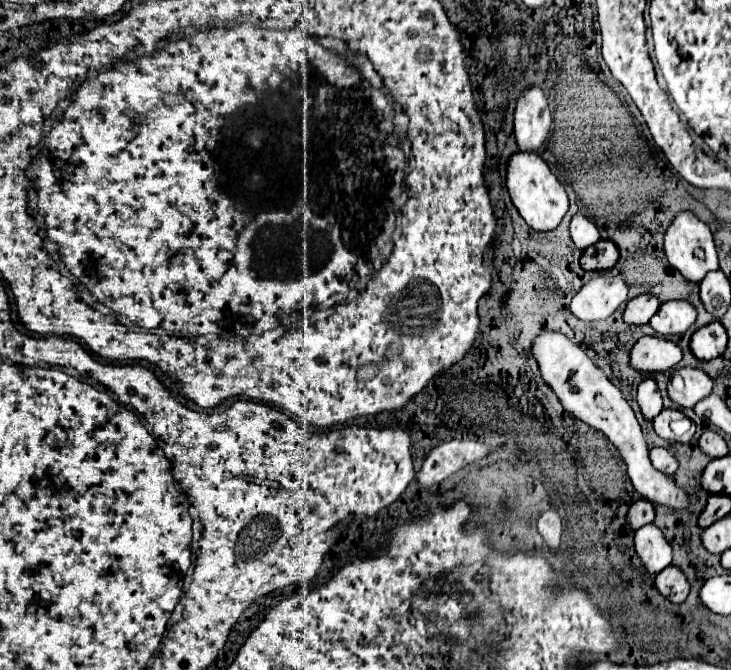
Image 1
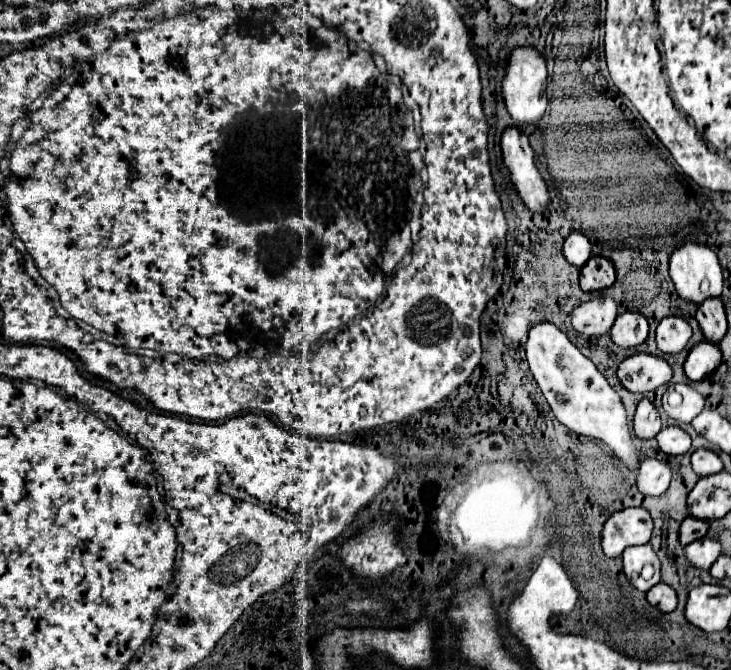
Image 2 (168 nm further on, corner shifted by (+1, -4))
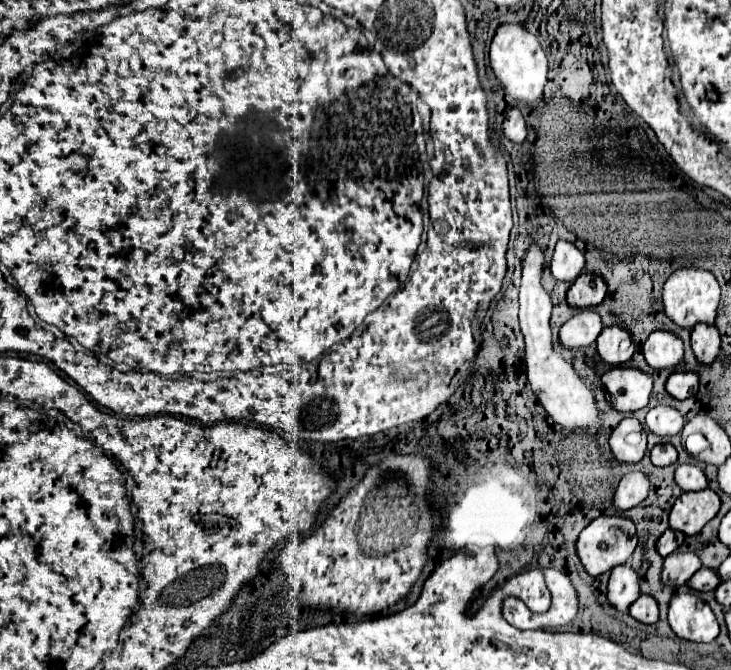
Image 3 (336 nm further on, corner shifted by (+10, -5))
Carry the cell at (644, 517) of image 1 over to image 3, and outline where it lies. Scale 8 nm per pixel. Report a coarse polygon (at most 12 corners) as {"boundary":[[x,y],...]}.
{"boundary":[[602,515],[578,537],[590,577],[626,563],[638,543],[630,519]]}

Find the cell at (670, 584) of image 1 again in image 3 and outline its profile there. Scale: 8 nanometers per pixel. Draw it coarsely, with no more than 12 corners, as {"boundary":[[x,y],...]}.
{"boundary":[[640,595],[628,611],[636,621],[658,621],[658,603]]}

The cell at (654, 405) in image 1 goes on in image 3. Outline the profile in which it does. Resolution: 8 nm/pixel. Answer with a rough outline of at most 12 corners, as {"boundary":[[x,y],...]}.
{"boundary":[[636,417],[612,431],[610,451],[620,463],[638,463],[646,433]]}

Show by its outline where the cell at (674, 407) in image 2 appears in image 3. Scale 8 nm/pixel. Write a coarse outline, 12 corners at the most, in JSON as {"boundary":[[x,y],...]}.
{"boundary":[[668,405],[646,415],[650,433],[668,437],[684,427],[684,417]]}

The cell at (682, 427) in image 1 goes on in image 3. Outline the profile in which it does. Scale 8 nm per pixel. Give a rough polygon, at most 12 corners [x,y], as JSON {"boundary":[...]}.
{"boundary":[[670,443],[656,445],[650,461],[656,467],[674,465],[678,453]]}

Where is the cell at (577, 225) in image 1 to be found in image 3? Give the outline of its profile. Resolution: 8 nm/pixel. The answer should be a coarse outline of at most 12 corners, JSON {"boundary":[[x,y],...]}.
{"boundary":[[558,241],[550,271],[572,283],[584,269],[584,255]]}

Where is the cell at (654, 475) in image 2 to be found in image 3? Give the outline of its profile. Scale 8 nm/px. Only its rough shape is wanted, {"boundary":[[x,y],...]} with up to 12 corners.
{"boundary":[[626,473],[614,493],[614,507],[626,511],[646,499],[648,481]]}

